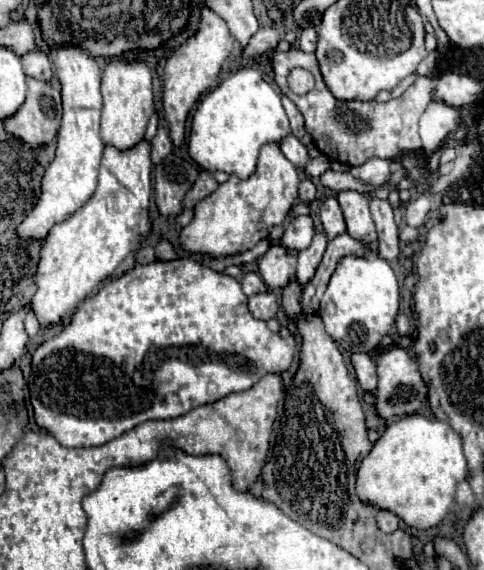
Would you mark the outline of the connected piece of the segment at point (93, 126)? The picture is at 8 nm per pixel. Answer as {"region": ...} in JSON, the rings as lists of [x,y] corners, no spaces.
{"region":[[[56,46],[52,48],[54,74],[62,84],[62,124],[58,130],[58,148],[52,164],[46,168],[42,180],[42,196],[32,212],[18,226],[18,234],[24,240],[44,238],[52,224],[68,218],[76,208],[84,206],[86,200],[96,190],[98,168],[104,150],[100,138],[100,112],[102,112],[102,94],[100,94],[100,68],[96,58],[80,46]]]}

